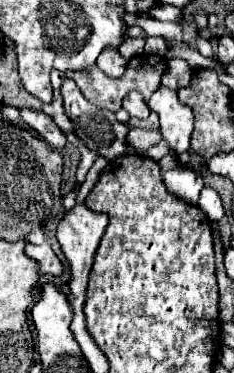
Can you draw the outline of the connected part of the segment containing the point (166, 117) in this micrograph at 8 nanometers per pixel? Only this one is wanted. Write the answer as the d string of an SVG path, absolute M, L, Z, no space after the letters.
M160 86L148 100L148 108L160 118L160 132L168 140L176 154L190 148L190 134L194 124L194 114L188 106L180 104L176 90Z

